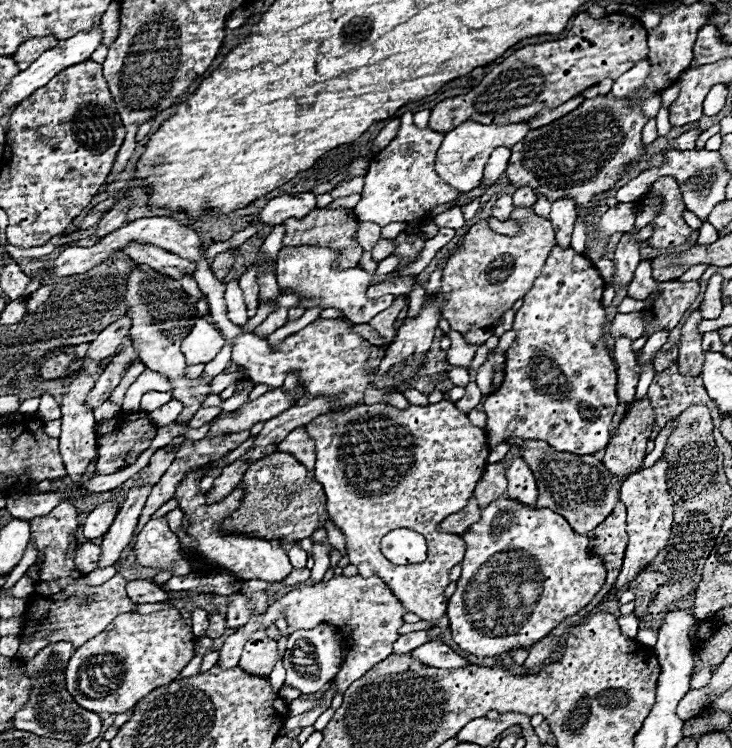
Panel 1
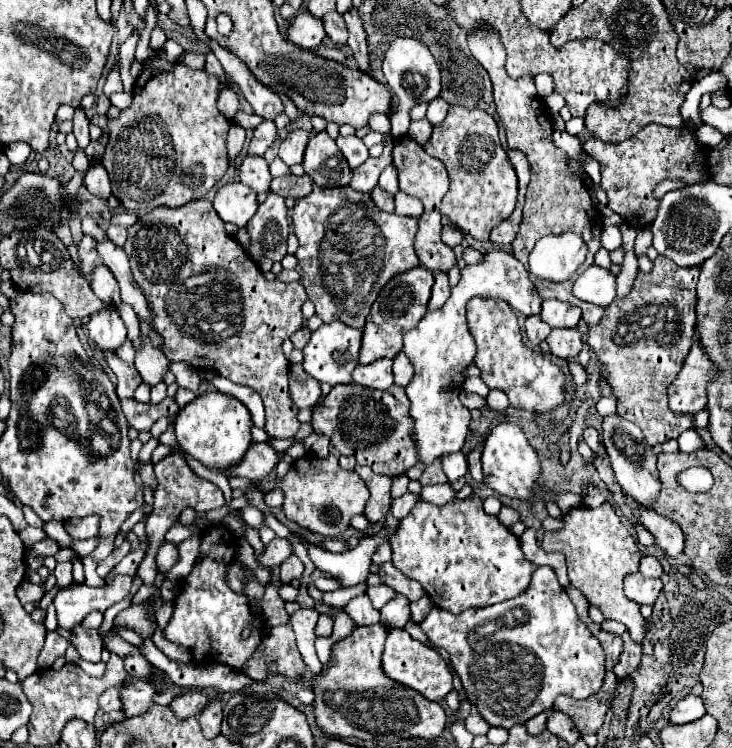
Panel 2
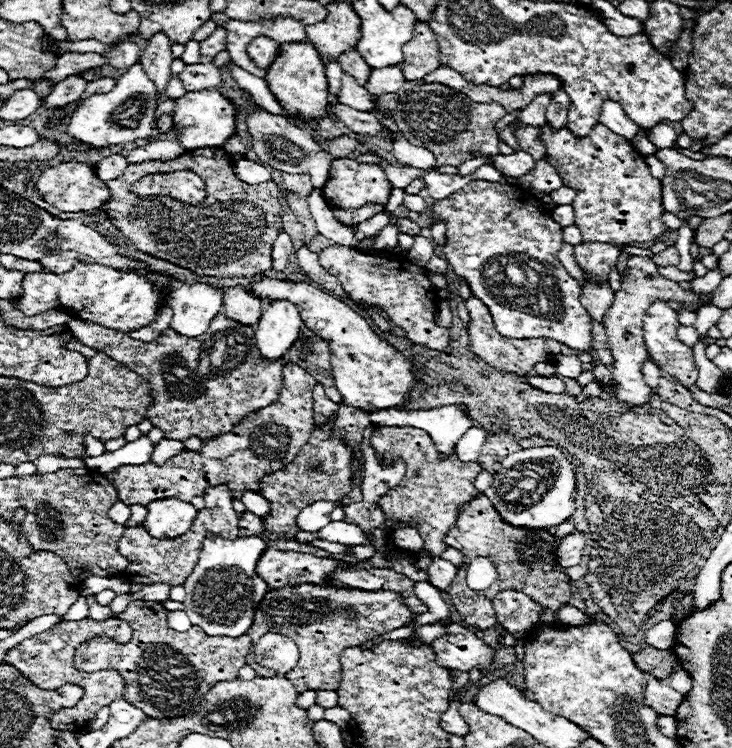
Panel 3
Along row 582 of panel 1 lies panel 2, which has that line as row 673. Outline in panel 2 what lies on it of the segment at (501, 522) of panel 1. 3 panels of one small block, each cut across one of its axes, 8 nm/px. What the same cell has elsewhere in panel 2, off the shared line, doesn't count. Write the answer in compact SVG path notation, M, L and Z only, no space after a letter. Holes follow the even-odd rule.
M548 566L536 568L530 586L512 600L486 608L470 608L458 616L434 606L420 626L436 646L442 646L450 654L468 702L476 706L490 726L510 730L550 710L560 694L584 700L602 686L602 646L586 624L580 622L574 604ZM488 622L496 622L498 628L496 632L482 634L480 630Z

